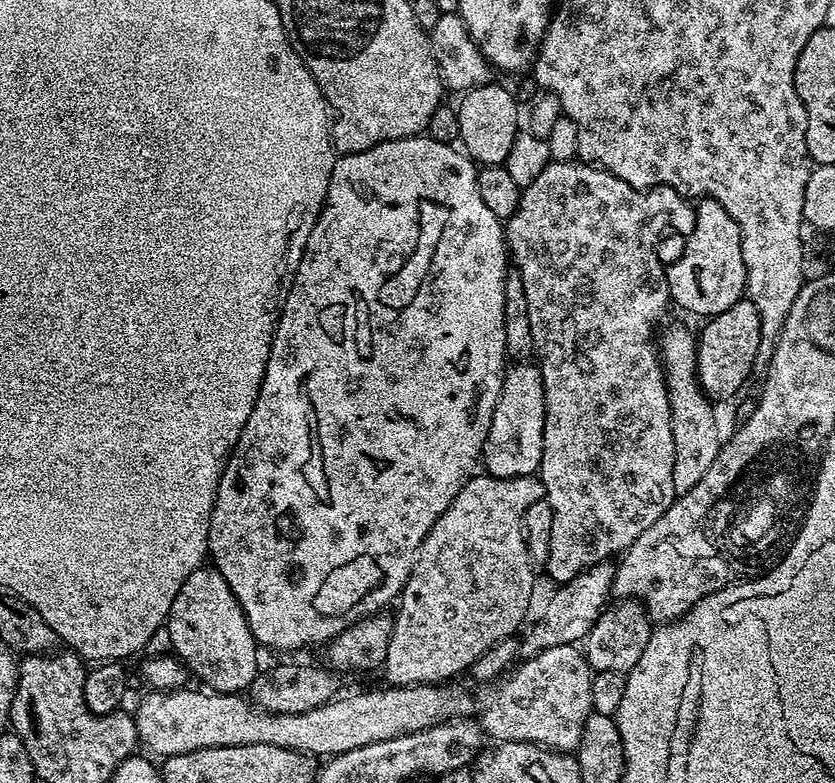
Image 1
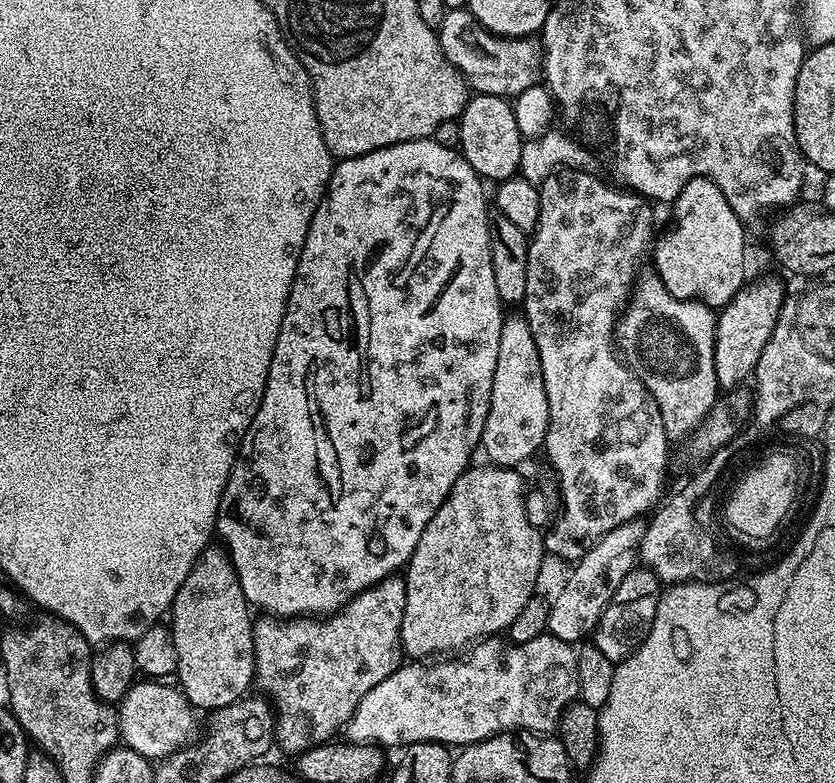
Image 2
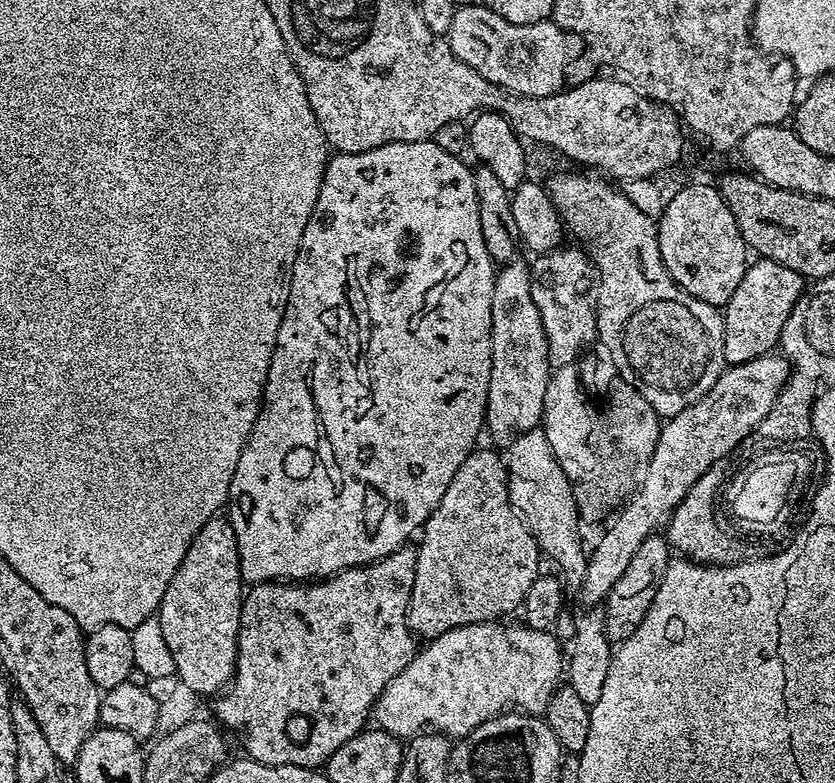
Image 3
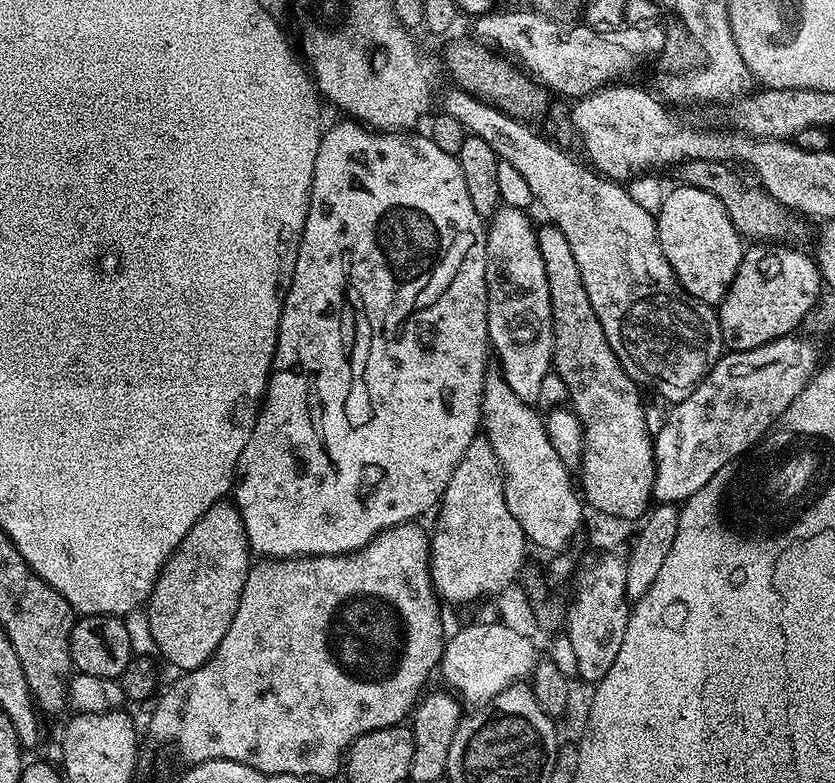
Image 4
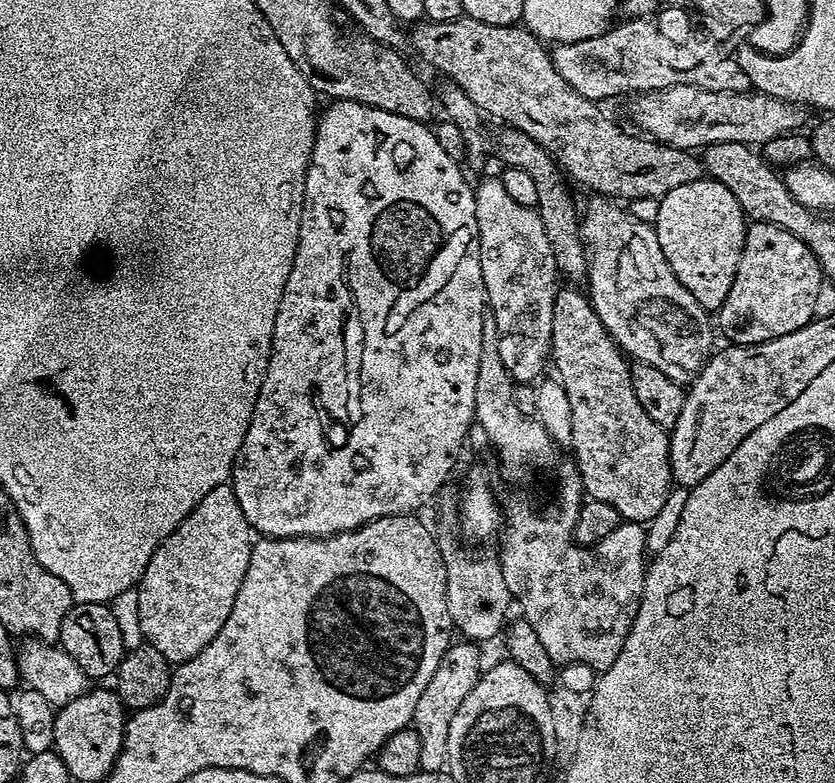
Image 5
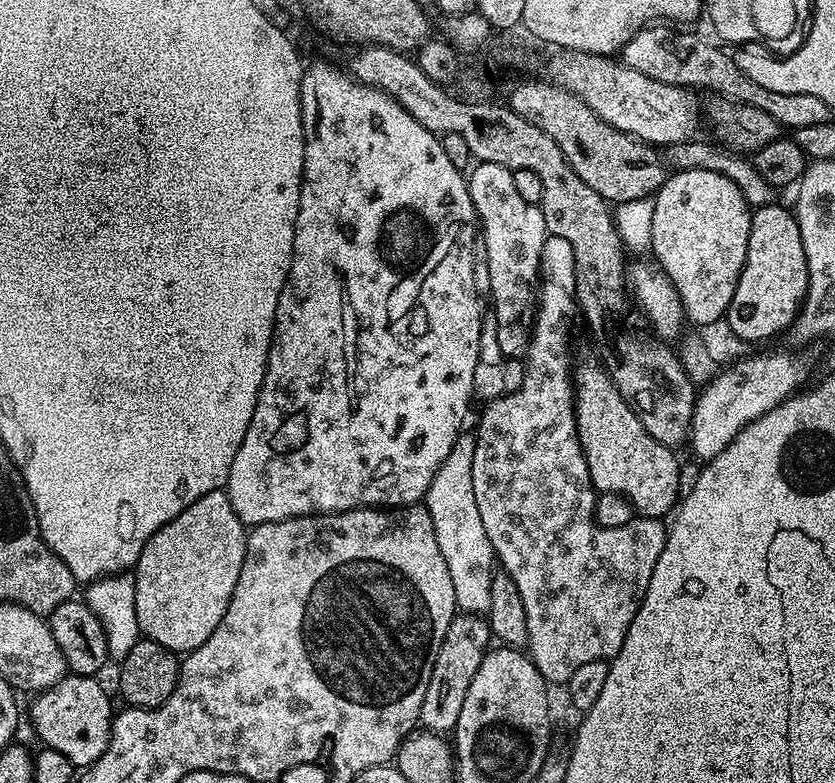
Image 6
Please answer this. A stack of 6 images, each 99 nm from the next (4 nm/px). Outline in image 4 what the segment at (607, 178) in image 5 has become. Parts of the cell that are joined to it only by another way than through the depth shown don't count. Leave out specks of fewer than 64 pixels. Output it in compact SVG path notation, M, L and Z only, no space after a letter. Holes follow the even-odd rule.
M475 38L456 40L444 52L443 63L446 72L453 76L455 87L464 89L472 96L477 96L485 104L495 104L507 116L532 122L548 108L550 93L547 88L536 83L527 72L521 70L509 57L481 44ZM686 160L679 165L679 183L681 185L706 190L706 194L714 194L726 206L726 214L730 214L730 222L739 230L741 237L748 242L775 242L789 246L799 245L800 239L808 232L809 221L773 198L770 193L755 183L747 184L736 172L735 167L722 162L706 162L705 160Z

